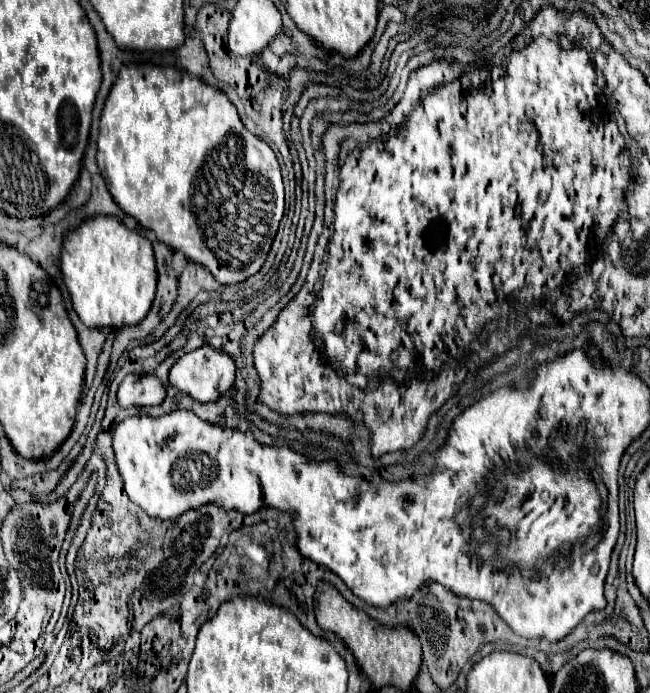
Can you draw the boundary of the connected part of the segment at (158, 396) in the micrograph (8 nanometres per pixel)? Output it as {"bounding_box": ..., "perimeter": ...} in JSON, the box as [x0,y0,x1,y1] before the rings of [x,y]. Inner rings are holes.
{"bounding_box":[118,374,166,408],"perimeter":[[[128,374],[120,388],[118,388],[118,404],[122,408],[136,408],[136,406],[156,406],[164,400],[166,386],[152,378],[152,376],[136,376]]]}

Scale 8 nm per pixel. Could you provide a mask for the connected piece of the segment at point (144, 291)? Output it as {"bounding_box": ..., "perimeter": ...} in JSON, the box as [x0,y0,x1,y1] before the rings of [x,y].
{"bounding_box":[60,216,156,328],"perimeter":[[[94,216],[68,230],[62,242],[60,272],[72,306],[90,328],[122,328],[138,324],[150,310],[156,292],[152,244],[128,230],[114,216]]]}

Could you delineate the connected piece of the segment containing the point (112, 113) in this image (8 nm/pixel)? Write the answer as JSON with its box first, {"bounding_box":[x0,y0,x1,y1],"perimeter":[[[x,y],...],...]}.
{"bounding_box":[98,64,284,284],"perimeter":[[[136,64],[122,66],[120,76],[116,78],[116,84],[112,86],[112,90],[106,98],[104,108],[102,108],[102,116],[100,116],[98,168],[108,184],[112,198],[128,216],[136,218],[144,228],[154,230],[156,236],[160,240],[164,240],[164,244],[168,244],[172,250],[178,250],[188,260],[206,266],[220,284],[238,284],[238,282],[246,280],[248,276],[256,274],[260,270],[260,266],[264,264],[264,260],[270,252],[272,240],[276,236],[278,222],[282,218],[282,210],[284,210],[284,186],[282,186],[282,176],[280,176],[280,164],[278,164],[272,148],[266,142],[252,136],[244,128],[234,104],[230,104],[230,100],[220,90],[204,84],[200,78],[190,76],[188,72],[180,72],[176,68],[136,66]]]}

